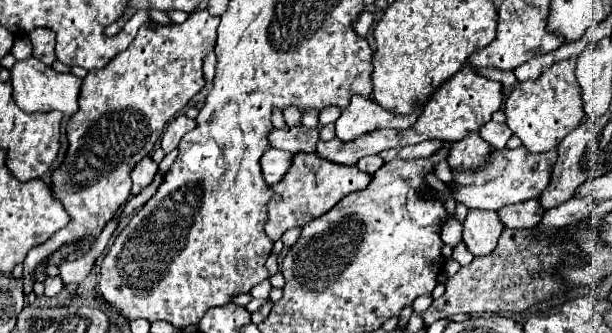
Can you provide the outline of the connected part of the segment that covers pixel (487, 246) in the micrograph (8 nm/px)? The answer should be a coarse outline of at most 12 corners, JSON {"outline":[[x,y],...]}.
{"outline":[[470,209],[464,243],[490,255],[506,229],[496,211]]}

